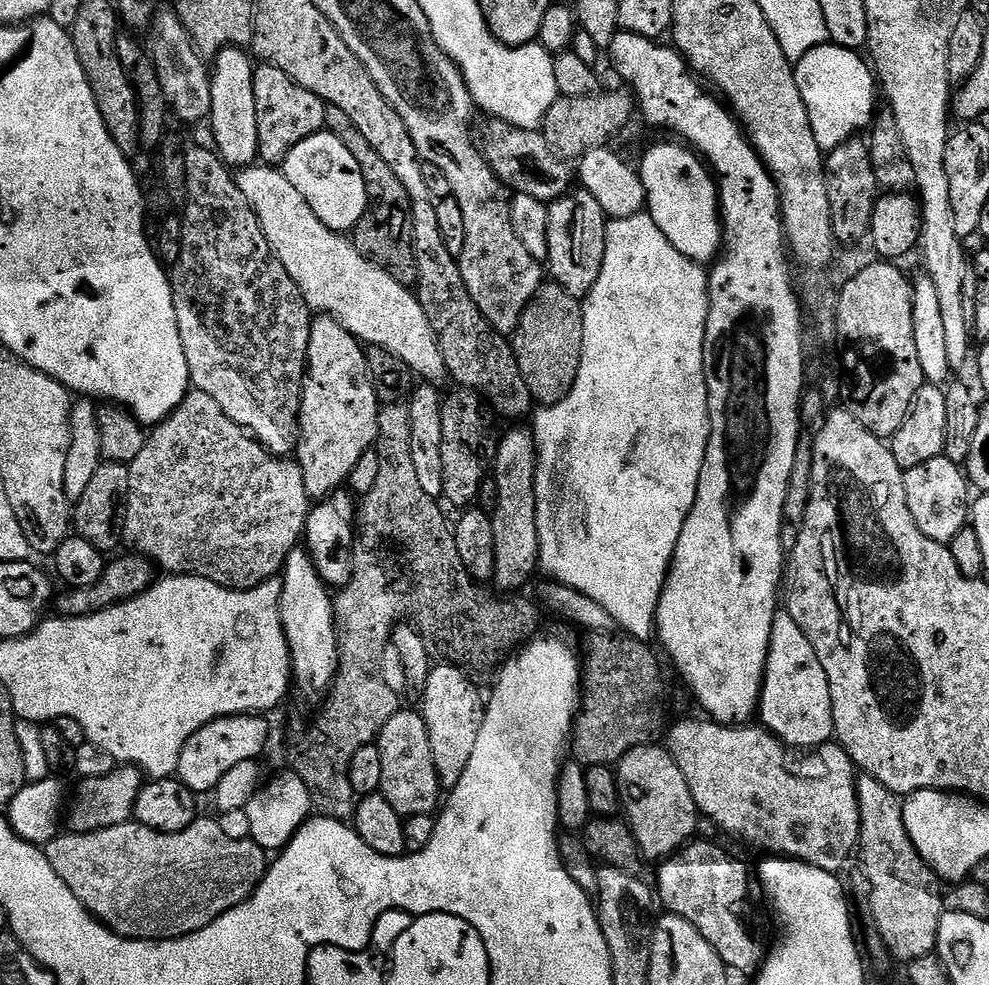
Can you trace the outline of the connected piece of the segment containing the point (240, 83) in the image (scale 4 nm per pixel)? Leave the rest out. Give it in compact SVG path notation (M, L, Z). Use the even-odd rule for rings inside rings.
M243 47L224 48L210 64L212 78L212 140L220 159L229 166L252 166L257 163L258 110L254 110L254 60ZM253 62L253 64L252 64ZM216 143L216 144L215 144Z

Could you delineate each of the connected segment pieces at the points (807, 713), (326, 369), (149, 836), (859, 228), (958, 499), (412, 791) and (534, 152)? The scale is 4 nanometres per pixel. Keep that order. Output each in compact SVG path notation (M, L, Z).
M787 614L777 615L776 625L772 627L772 633L770 634L768 666L764 688L760 691L758 720L776 739L789 746L801 744L802 747L808 748L804 750L812 750L821 744L827 744L834 736L830 682L824 680L822 666L816 663L814 646L810 646L806 634L800 632L798 622L794 622L794 618Z
M317 315L310 330L306 379L300 397L300 443L294 453L304 472L304 485L309 497L323 498L328 493L337 491L343 485L340 483L343 480L345 483L351 477L362 454L366 454L376 443L381 407L368 373L365 345L350 335L333 316Z
M197 818L194 823L186 826L186 830L181 832L155 832L141 824L129 822L103 828L97 832L74 832L68 830L65 833L65 836L64 833L57 834L49 844L43 845L44 853L50 862L50 866L54 866L58 878L62 878L62 882L66 882L66 886L70 886L76 901L91 916L96 917L110 931L117 932L119 936L124 937L126 940L177 940L183 936L194 934L206 926L210 926L210 922L214 922L221 914L229 912L231 908L237 908L242 901L250 899L252 892L263 882L264 876L270 867L269 853L257 846L250 838L247 840L226 838L226 834L222 834L220 821L216 818L212 818L212 820Z
M853 138L845 144L836 144L833 152L824 158L826 195L830 198L830 222L834 226L837 245L856 244L869 235L872 215L878 199L878 185L874 178L874 166L870 158L868 140Z
M939 456L930 462L922 462L922 466L914 466L904 472L904 489L906 490L906 506L910 506L910 514L926 534L939 544L951 545L958 533L970 524L970 481L961 465L950 462L950 458Z
M419 711L396 712L394 718L382 726L380 738L375 745L380 752L382 766L379 795L384 796L386 802L390 802L390 806L394 806L394 810L398 810L402 817L433 815L441 807L442 789L438 782L438 772L434 770L434 754L430 754L430 734L426 730L423 715Z
M489 119L487 123L488 125L478 132L478 147L505 189L516 194L530 194L530 198L538 198L545 202L568 195L574 184L573 169L571 172L568 169L571 168L569 161L559 156L548 145L543 131L512 128L501 120Z

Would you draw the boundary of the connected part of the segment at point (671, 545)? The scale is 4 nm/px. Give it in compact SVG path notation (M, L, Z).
M641 210L639 212L633 212L631 216L618 218L617 220L609 219L607 226L606 254L602 262L602 274L598 274L598 282L594 282L594 286L582 300L584 325L582 326L582 362L578 366L578 378L574 378L574 386L570 390L570 394L566 398L562 398L562 402L537 407L534 415L531 417L531 420L533 420L530 420L532 436L536 440L536 521L538 522L538 542L540 543L540 562L538 568L541 573L545 572L545 574L548 575L545 577L547 577L551 583L561 584L567 588L578 590L578 594L586 594L586 598L590 598L593 602L598 602L598 606L603 606L610 614L610 618L614 618L616 627L621 633L630 635L635 638L635 640L648 642L653 639L656 630L658 602L660 601L660 595L664 589L664 582L668 577L668 568L674 558L674 550L678 546L678 538L682 534L682 526L686 522L686 518L690 514L690 510L696 501L700 471L704 465L706 450L708 449L708 439L710 438L708 387L706 386L706 378L704 377L704 339L706 338L706 322L708 321L708 272L706 271L705 265L698 264L696 261L686 258L686 254L674 250L670 238L666 238L666 234L662 234L662 230L658 230L654 218L648 215L647 211Z

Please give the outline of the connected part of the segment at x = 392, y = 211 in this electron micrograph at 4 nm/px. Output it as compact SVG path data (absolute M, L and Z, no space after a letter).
M331 106L325 107L324 123L327 131L333 132L338 138L338 142L342 142L342 146L346 146L346 150L350 150L350 154L354 154L354 158L362 170L362 178L368 184L368 209L364 211L354 229L355 248L367 260L385 268L400 284L415 285L416 259L412 249L412 221L406 215L406 209L409 207L408 195L402 182L398 182L398 174L394 174L394 170L390 170L390 166L386 166L386 162L382 162L382 158L378 158L378 154L370 146L370 142L366 142L366 138L362 138L358 126L354 126L354 122L350 122L350 118L346 118L346 114L342 114L342 110Z

